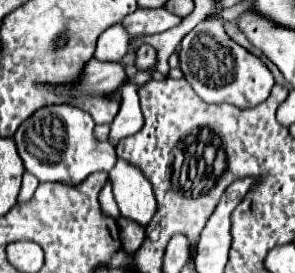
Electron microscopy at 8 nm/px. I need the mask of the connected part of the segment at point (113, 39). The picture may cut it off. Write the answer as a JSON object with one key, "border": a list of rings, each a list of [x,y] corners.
{"border":[[[121,25],[109,27],[97,41],[95,59],[99,61],[121,61],[127,53],[127,33]]]}

